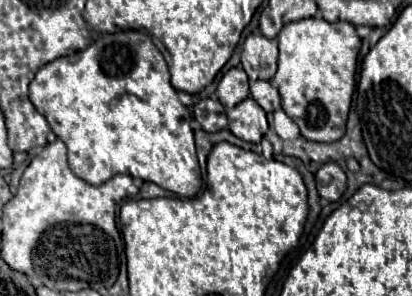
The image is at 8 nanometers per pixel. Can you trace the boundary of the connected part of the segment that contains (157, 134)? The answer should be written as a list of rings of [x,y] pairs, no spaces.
[[[119,30],[115,34],[105,34],[101,38],[97,38],[89,48],[71,54],[71,56],[63,56],[57,58],[49,64],[45,64],[35,78],[29,84],[29,100],[35,104],[35,108],[47,118],[51,130],[57,134],[57,138],[61,138],[67,146],[67,154],[69,154],[69,168],[85,182],[99,186],[103,182],[107,182],[109,178],[113,178],[115,174],[127,174],[133,178],[141,178],[147,182],[153,182],[169,192],[175,192],[177,196],[195,196],[201,188],[201,178],[199,178],[199,162],[197,162],[197,154],[195,147],[194,131],[191,130],[191,112],[179,102],[177,98],[177,90],[173,90],[171,82],[169,82],[169,70],[167,70],[167,62],[163,58],[163,54],[157,50],[157,46],[153,44],[153,40],[137,30]]]

